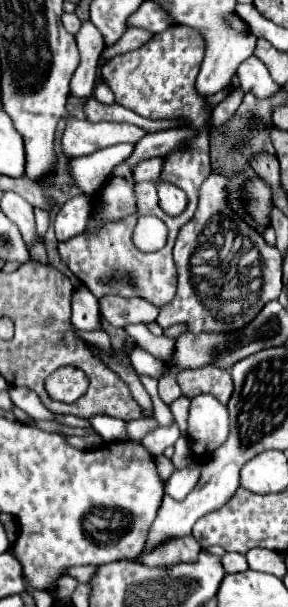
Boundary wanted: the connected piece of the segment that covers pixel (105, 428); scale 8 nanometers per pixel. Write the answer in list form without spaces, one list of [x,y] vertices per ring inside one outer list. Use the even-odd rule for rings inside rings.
[[[94,416],[90,420],[92,428],[104,438],[104,442],[116,442],[116,440],[128,440],[128,436],[124,436],[124,422],[116,420],[116,418],[108,418],[108,416]]]

